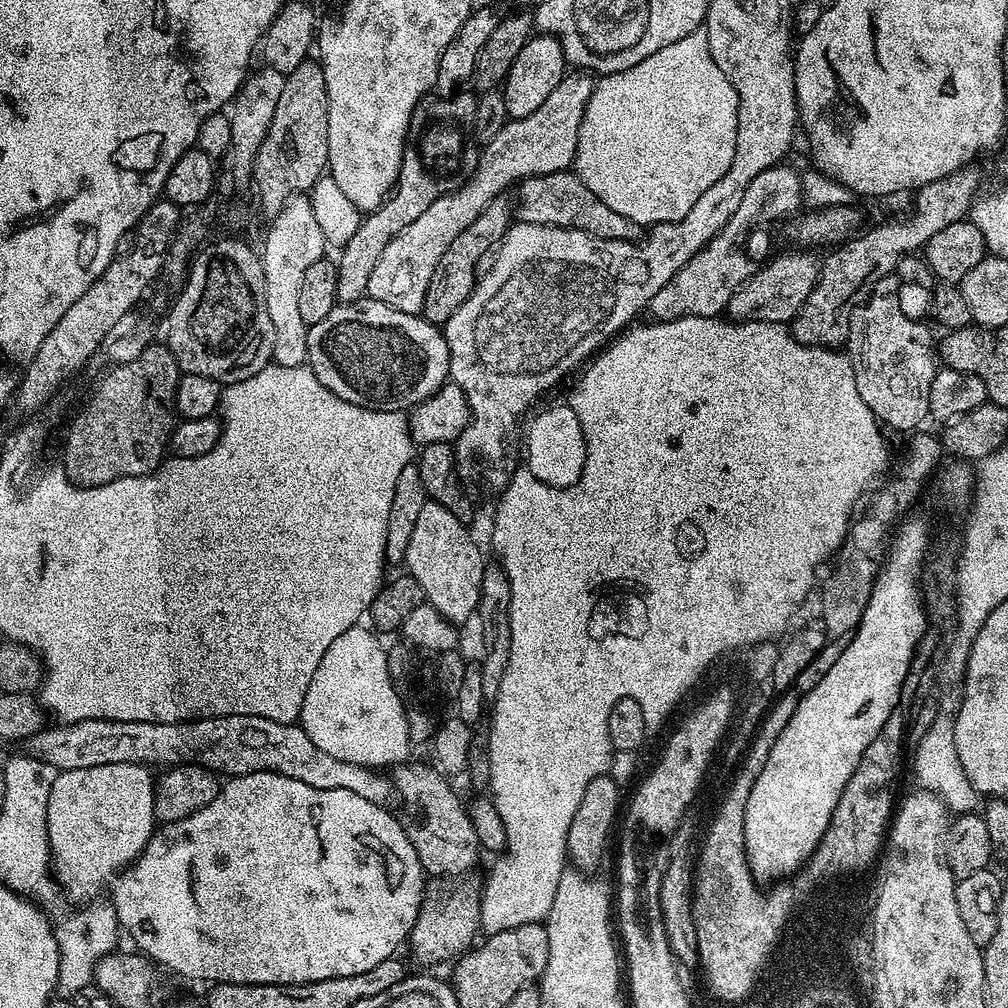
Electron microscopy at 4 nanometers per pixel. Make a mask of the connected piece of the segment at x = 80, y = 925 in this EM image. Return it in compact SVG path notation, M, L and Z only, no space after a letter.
M104 902L94 905L88 916L84 912L58 913L54 916L54 931L60 951L58 988L65 997L72 998L93 983L96 963L106 954L117 951L116 939L122 936L120 921L116 919L116 910L111 903Z

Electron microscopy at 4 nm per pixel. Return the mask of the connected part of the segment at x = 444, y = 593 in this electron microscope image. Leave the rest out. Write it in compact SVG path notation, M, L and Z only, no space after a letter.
M425 499L414 521L414 534L410 534L410 546L406 546L403 562L407 575L412 576L418 586L422 586L425 601L456 626L477 615L486 565L475 538L468 531L469 525L460 522L444 505Z

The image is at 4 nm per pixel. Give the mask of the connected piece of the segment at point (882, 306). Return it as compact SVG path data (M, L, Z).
M897 275L882 278L872 287L872 293L863 304L853 311L852 321L848 327L846 355L852 363L854 378L858 386L858 394L862 394L862 402L870 406L870 410L881 425L893 428L896 432L915 433L923 420L929 419L930 386L938 371L938 344L932 341L932 332L924 320L911 320L902 314L902 306L898 302L898 294L902 285Z

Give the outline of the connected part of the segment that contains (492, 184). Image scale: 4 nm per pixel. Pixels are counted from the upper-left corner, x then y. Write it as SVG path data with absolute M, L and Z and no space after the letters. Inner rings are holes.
M583 70L569 71L562 78L562 82L554 86L554 91L547 96L546 102L542 102L542 106L534 110L534 114L526 114L526 118L517 120L509 119L508 123L502 126L502 130L498 130L498 134L494 134L494 138L483 145L480 161L472 177L458 190L438 198L438 202L431 204L415 222L410 222L406 230L390 238L386 250L382 250L373 272L370 273L368 296L378 302L386 302L386 306L394 306L394 310L402 310L406 314L423 313L426 290L430 286L430 278L434 270L442 262L442 254L450 250L450 242L454 242L454 238L458 238L458 234L462 234L462 230L466 230L466 226L470 226L470 222L474 222L474 218L478 218L478 214L482 214L482 210L486 210L486 206L490 206L494 198L505 195L511 184L512 187L519 185L520 181L528 176L567 172L573 167L578 130L582 126L582 114L586 110L586 102L590 98L593 87L594 80L589 73Z

